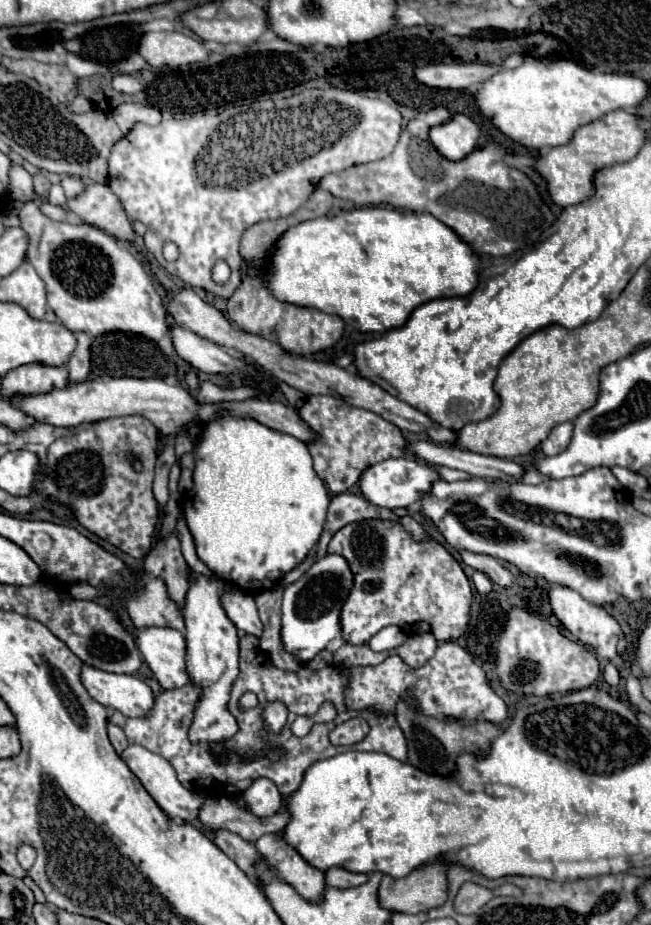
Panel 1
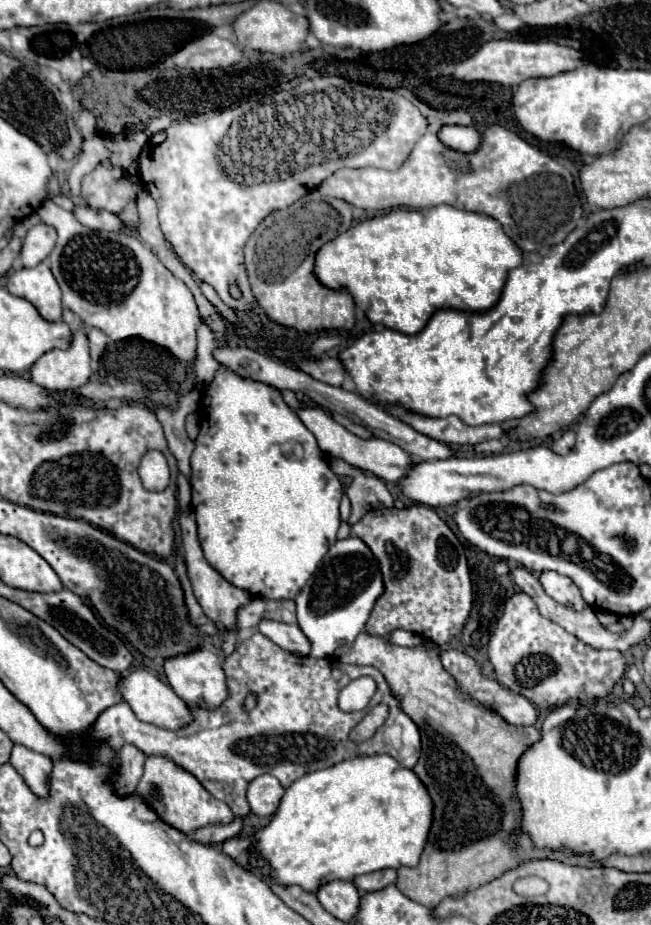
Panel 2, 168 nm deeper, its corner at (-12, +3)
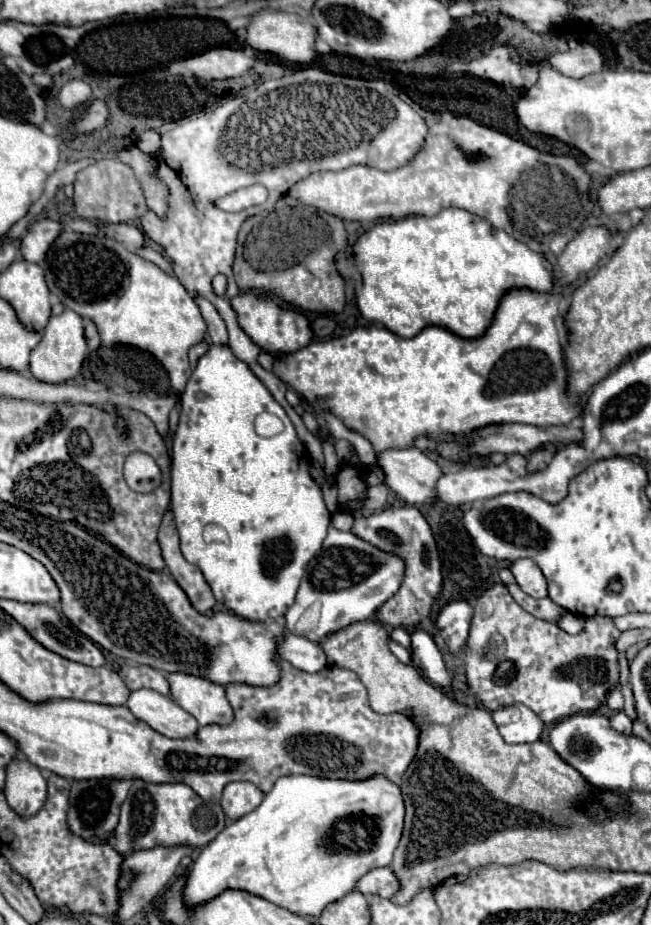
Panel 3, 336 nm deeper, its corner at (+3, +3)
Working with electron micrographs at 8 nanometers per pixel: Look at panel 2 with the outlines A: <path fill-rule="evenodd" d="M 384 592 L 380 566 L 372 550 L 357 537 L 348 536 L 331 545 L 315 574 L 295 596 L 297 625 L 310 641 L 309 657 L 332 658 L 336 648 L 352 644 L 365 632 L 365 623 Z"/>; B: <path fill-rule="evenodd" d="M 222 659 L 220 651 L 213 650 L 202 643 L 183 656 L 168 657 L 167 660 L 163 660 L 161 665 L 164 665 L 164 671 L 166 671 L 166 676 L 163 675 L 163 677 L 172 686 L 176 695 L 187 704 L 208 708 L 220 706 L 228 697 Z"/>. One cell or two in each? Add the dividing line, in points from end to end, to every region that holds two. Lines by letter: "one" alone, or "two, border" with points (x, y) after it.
A: one
B: one

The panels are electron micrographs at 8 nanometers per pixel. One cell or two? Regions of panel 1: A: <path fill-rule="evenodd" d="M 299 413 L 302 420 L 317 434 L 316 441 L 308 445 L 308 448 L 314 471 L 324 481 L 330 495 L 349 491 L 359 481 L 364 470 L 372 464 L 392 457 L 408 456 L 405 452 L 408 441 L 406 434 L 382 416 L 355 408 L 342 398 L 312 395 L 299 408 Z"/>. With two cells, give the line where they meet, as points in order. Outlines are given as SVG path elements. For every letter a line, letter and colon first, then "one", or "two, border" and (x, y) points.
A: one

